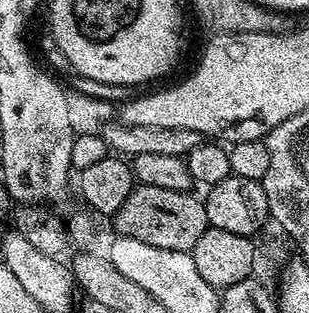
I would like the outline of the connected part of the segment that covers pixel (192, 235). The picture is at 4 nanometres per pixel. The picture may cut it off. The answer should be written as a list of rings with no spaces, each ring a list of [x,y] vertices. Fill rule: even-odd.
[[[141,185],[133,189],[118,213],[123,235],[144,239],[148,244],[160,249],[173,249],[189,253],[207,227],[208,212],[205,203],[185,192],[171,192],[162,187]]]

